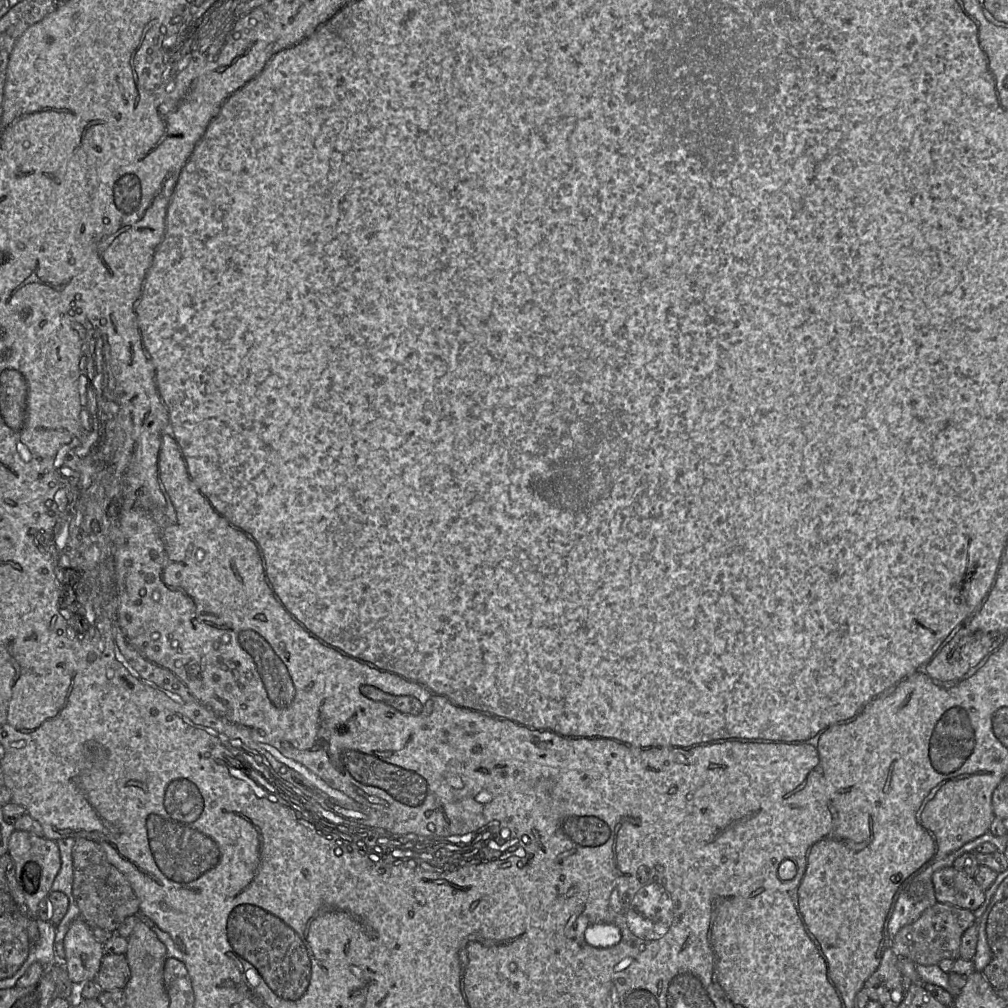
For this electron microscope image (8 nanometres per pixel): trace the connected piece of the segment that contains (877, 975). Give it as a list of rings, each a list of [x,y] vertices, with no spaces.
[[[888,947],[882,956],[879,967],[864,984],[869,1000],[882,1006],[889,1001],[899,1004],[904,997],[903,975],[898,967],[898,956]]]

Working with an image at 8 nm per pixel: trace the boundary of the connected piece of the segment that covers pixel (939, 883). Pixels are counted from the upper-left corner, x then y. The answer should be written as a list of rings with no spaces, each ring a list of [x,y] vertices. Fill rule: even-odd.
[[[953,866],[935,871],[932,874],[932,882],[938,902],[973,912],[985,901],[985,891],[980,888],[975,878]]]

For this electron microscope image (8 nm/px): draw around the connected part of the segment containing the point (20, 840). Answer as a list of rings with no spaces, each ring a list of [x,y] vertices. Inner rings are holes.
[[[15,829],[9,838],[8,853],[15,864],[17,884],[26,900],[25,912],[36,919],[38,918],[39,903],[48,898],[53,881],[61,868],[61,857],[57,843],[54,840]]]

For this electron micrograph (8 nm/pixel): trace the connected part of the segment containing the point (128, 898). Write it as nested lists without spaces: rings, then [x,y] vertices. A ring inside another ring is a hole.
[[[75,839],[73,858],[73,896],[80,916],[90,927],[116,933],[129,916],[140,913],[140,904],[126,877],[108,860],[103,849],[94,841]]]

